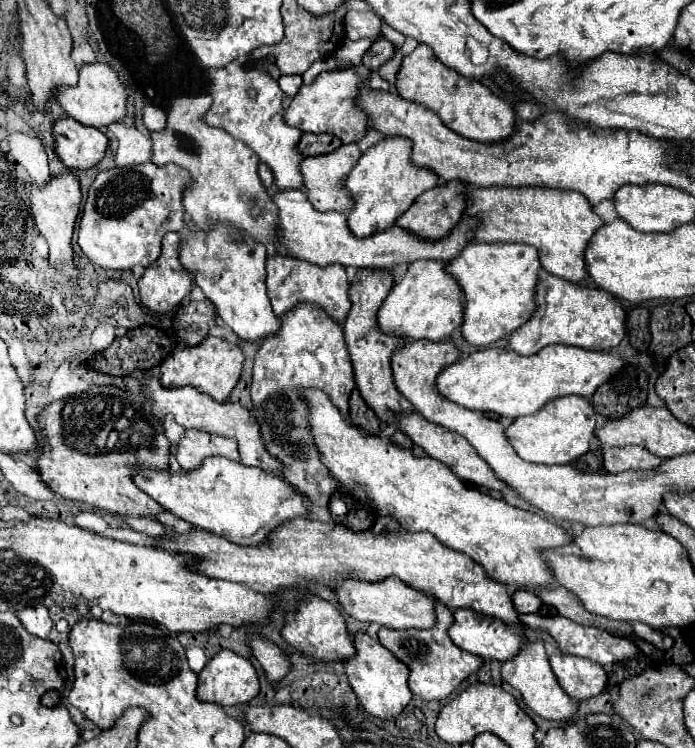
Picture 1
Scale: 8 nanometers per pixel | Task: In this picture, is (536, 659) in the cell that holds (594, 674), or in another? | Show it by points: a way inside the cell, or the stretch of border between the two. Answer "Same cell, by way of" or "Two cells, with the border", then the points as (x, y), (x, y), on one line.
Two cells, with the border (549, 652), (548, 659), (559, 686), (574, 701), (579, 703)

